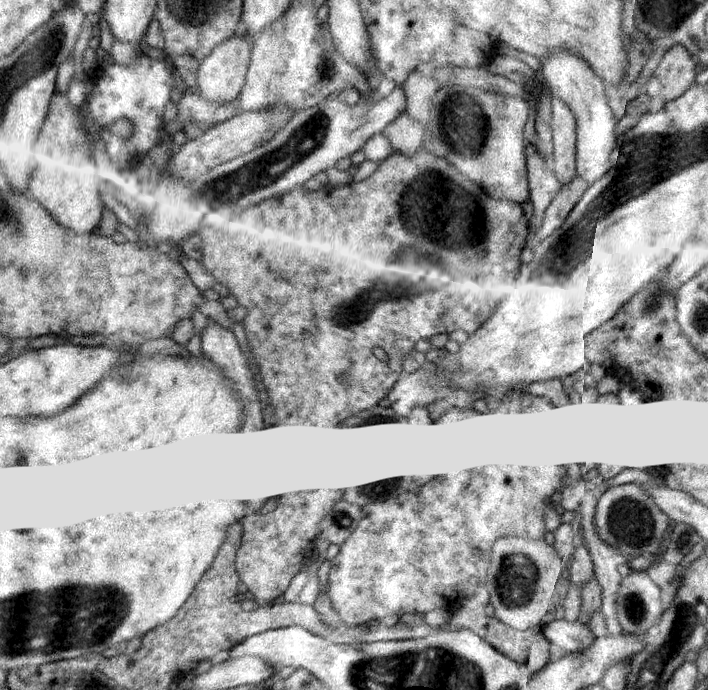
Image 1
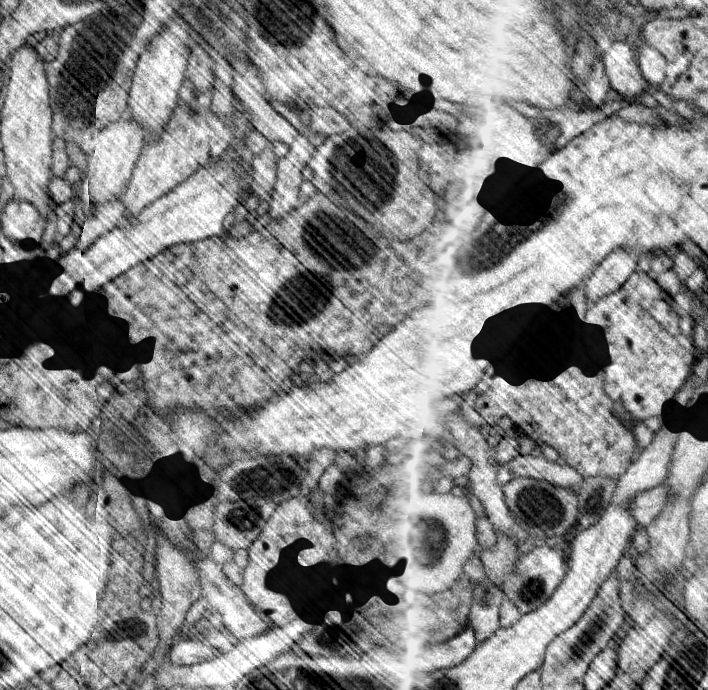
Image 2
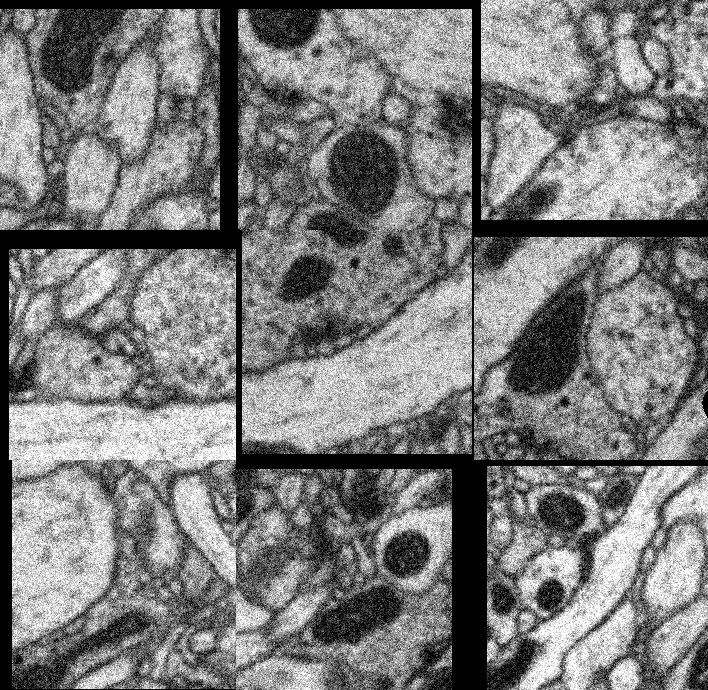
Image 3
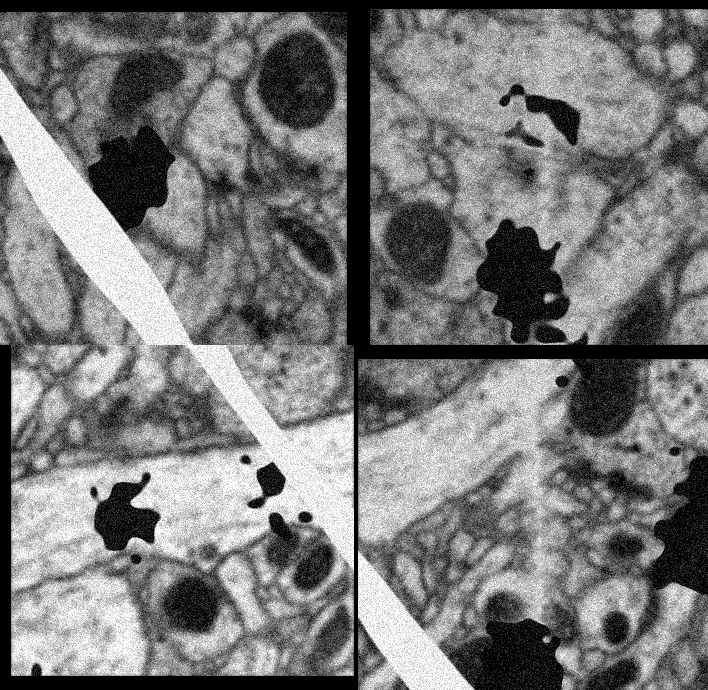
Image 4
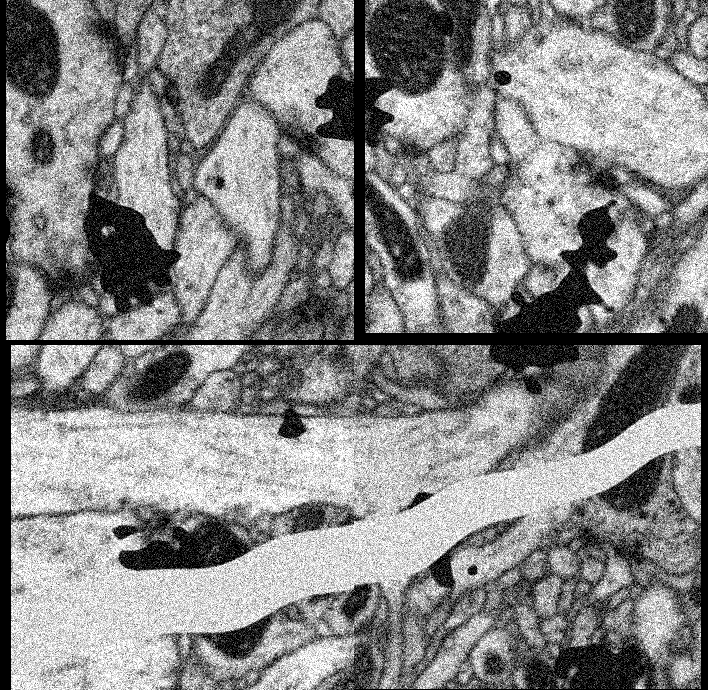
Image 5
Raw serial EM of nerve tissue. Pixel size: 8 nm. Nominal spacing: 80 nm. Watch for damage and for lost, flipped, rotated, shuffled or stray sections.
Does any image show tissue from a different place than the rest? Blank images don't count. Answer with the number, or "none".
none

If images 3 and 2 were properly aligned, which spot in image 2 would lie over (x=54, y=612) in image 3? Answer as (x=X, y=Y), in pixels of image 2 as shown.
(x=33, y=655)

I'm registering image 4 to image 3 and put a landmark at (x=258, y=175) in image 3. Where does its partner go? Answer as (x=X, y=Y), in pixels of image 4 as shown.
(x=289, y=245)

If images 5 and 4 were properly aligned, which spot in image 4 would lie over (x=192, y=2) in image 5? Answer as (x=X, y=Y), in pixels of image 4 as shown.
(x=98, y=76)

